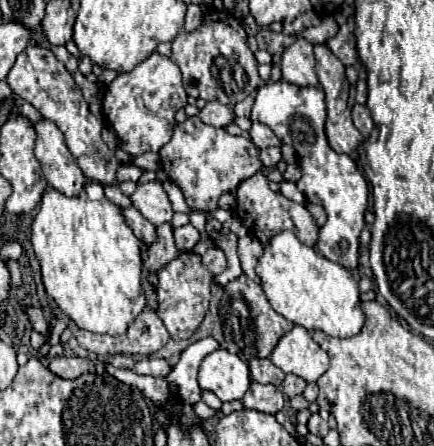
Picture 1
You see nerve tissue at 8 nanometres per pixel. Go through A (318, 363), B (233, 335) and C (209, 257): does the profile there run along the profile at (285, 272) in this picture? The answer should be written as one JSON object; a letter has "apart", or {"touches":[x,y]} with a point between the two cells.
{"A":{"touches":[304,327]},"B":{"touches":[273,308]},"C":"apart"}

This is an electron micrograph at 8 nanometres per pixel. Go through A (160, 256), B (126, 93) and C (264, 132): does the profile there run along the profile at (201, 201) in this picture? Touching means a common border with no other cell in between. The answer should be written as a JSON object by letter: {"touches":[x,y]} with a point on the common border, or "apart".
{"A":"apart","B":{"touches":[169,139]},"C":{"touches":[254,144]}}

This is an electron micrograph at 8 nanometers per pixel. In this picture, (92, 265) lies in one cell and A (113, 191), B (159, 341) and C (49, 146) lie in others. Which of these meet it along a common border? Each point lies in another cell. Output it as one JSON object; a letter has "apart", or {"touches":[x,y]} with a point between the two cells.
{"A":{"touches":[107,198]},"B":{"touches":[110,334]},"C":{"touches":[65,194]}}

